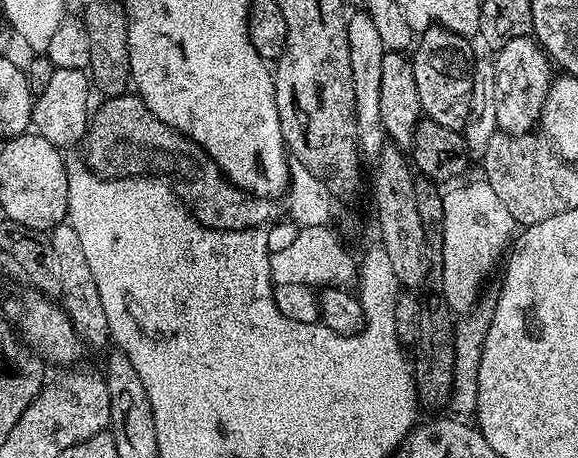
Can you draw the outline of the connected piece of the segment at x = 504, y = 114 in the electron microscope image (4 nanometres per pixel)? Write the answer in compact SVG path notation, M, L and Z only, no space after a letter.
M535 37L515 38L495 51L498 127L503 133L524 136L539 123L542 104L552 86L554 66Z

